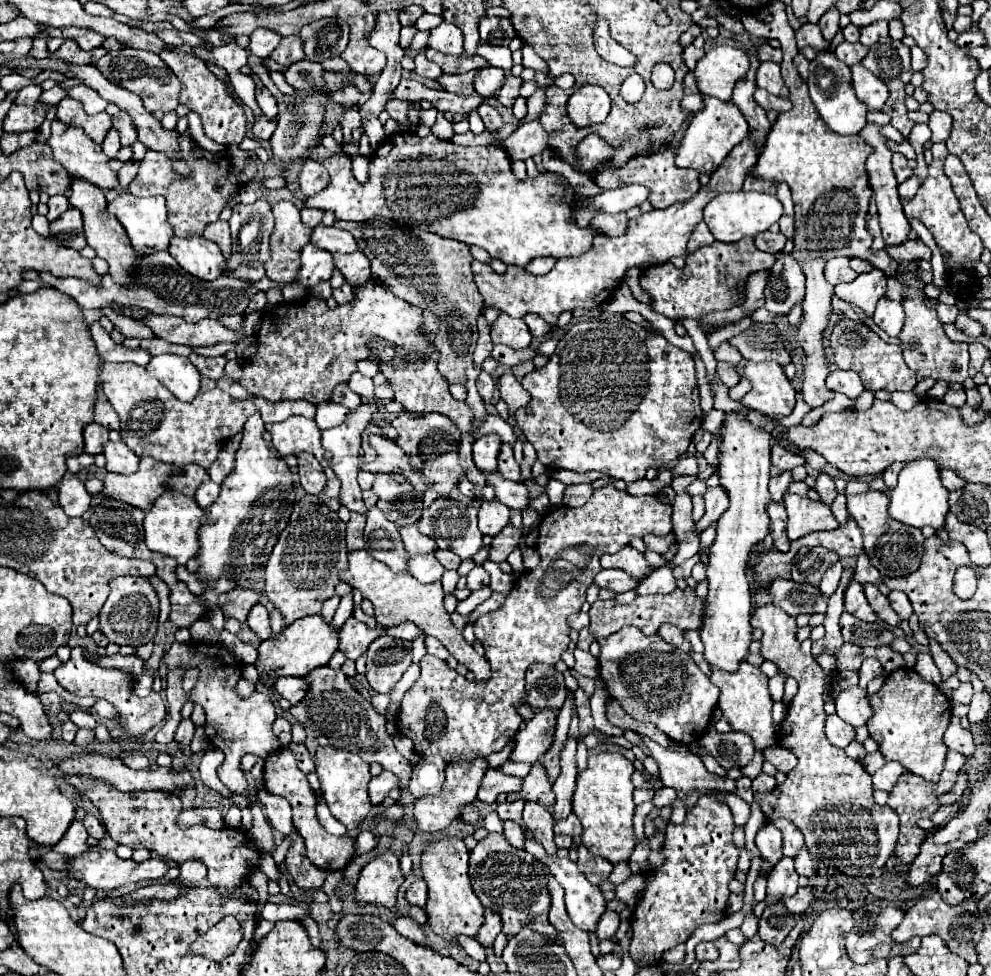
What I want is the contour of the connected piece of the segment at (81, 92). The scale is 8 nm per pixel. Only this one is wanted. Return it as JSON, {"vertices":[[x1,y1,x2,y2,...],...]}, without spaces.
{"vertices":[[84,84,66,88,66,94,72,96,72,98,76,98,78,102,82,102,82,104,84,104,84,110,86,110,88,114,102,112,102,110,108,106,108,102,106,102,104,98,100,98,92,88,88,88,88,86,84,86]]}

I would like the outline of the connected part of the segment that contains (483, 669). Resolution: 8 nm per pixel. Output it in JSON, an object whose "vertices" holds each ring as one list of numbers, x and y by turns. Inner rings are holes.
{"vertices":[[366,550,350,552,348,562,350,562,350,566,348,566,348,570,340,572,340,580,350,584,352,588,360,590,362,596,368,598,374,604,374,610,376,610,374,618,376,618,376,622,380,626,388,628,388,626,398,626,398,624,410,620,416,626,420,626,424,630,424,634,430,634,430,636,438,638,460,664,464,664,470,672,474,672,478,682,488,680,490,664,488,664,488,660,484,656,474,652,474,648,464,640,462,632,452,624,450,614,444,610,444,590,442,590,440,582,422,584,416,578,412,578,410,574,392,572,382,562,372,560,372,556]]}

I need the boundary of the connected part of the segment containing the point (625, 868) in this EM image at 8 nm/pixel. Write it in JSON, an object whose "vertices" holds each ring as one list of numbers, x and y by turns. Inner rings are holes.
{"vertices":[[620,862,620,864,616,864,616,866,614,866,614,870,612,870,612,874,610,874,610,882,618,886,618,884,626,882,630,876,632,876,630,866,628,866,626,862]]}

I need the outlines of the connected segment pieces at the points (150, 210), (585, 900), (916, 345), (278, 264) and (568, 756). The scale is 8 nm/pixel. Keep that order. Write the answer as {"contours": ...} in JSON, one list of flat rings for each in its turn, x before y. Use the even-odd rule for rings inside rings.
{"contours":[[[124,192,108,204,108,212,112,212,126,228,136,250,168,250,174,232,166,220,166,204,162,196,136,198,130,192]],[[550,856,546,862,552,876,566,890,566,910,570,920,584,932,596,932,598,920,606,912,606,900,598,886,592,886,582,872,578,872,576,862,570,858]],[[918,260,902,262,898,268,898,278,904,286,902,290,902,306,906,312,906,322,900,338,900,348,906,364,922,378,946,380,946,382,964,382,968,378,968,344,952,342,938,320,934,304,926,304,928,296,924,294,924,282,918,278]],[[278,202,272,208,276,226,270,236,270,260,264,264,266,276,276,284,288,284,300,270,300,250,310,242,312,228,300,220,300,210,292,202]],[[568,736,560,752,560,776,556,778,552,790,556,794,556,804,552,806,552,816,556,820,566,818,572,812,572,794,576,788,576,738]]]}

